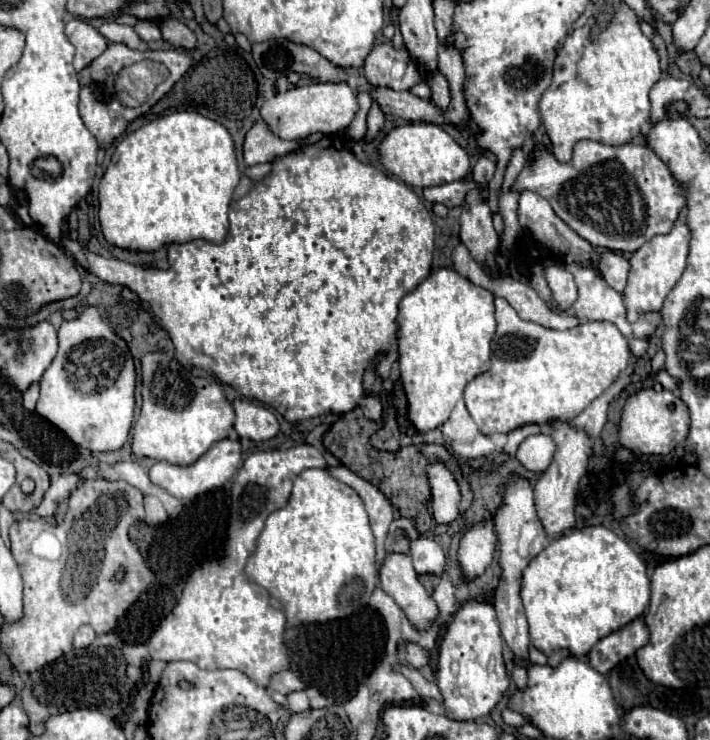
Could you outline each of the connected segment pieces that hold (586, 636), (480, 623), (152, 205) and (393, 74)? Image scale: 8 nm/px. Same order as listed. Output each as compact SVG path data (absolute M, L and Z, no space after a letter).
M589 525L563 533L561 537L553 539L535 559L531 559L521 575L521 601L533 647L547 657L559 649L567 649L571 655L581 657L587 655L599 639L645 613L649 605L649 577L645 573L645 563L625 543L625 539L617 537L603 525Z
M467 601L447 625L439 643L437 685L445 699L445 715L457 721L471 721L489 715L509 689L509 675L503 663L503 639L495 607L485 601Z
M175 111L161 119L149 121L137 131L125 135L115 147L109 167L99 183L99 223L107 243L149 253L171 243L189 243L205 239L211 243L223 243L229 231L227 209L239 183L239 169L229 131L199 113Z
M377 45L377 47L367 55L365 65L363 65L363 73L365 73L365 77L367 77L373 85L377 85L377 87L391 87L391 89L395 89L395 91L409 91L413 85L425 81L423 73L421 73L419 67L417 67L417 63L409 59L407 49L399 51L399 49L395 49L393 45Z

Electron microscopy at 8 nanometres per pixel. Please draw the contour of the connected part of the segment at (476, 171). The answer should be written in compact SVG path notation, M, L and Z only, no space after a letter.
M479 157L475 167L471 169L471 175L473 175L473 181L479 183L479 185L485 185L493 179L493 173L495 173L495 163L491 163L487 157Z

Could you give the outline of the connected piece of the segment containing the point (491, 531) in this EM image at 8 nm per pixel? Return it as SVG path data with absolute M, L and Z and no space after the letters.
M483 519L475 523L459 541L457 563L463 575L463 581L473 581L485 573L493 561L495 547L499 543L495 519Z

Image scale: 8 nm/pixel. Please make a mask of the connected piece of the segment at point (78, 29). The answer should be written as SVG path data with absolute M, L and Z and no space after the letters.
M69 19L65 25L65 35L75 45L73 65L77 71L81 71L81 67L89 65L107 47L107 39L95 27L85 23L83 19Z

